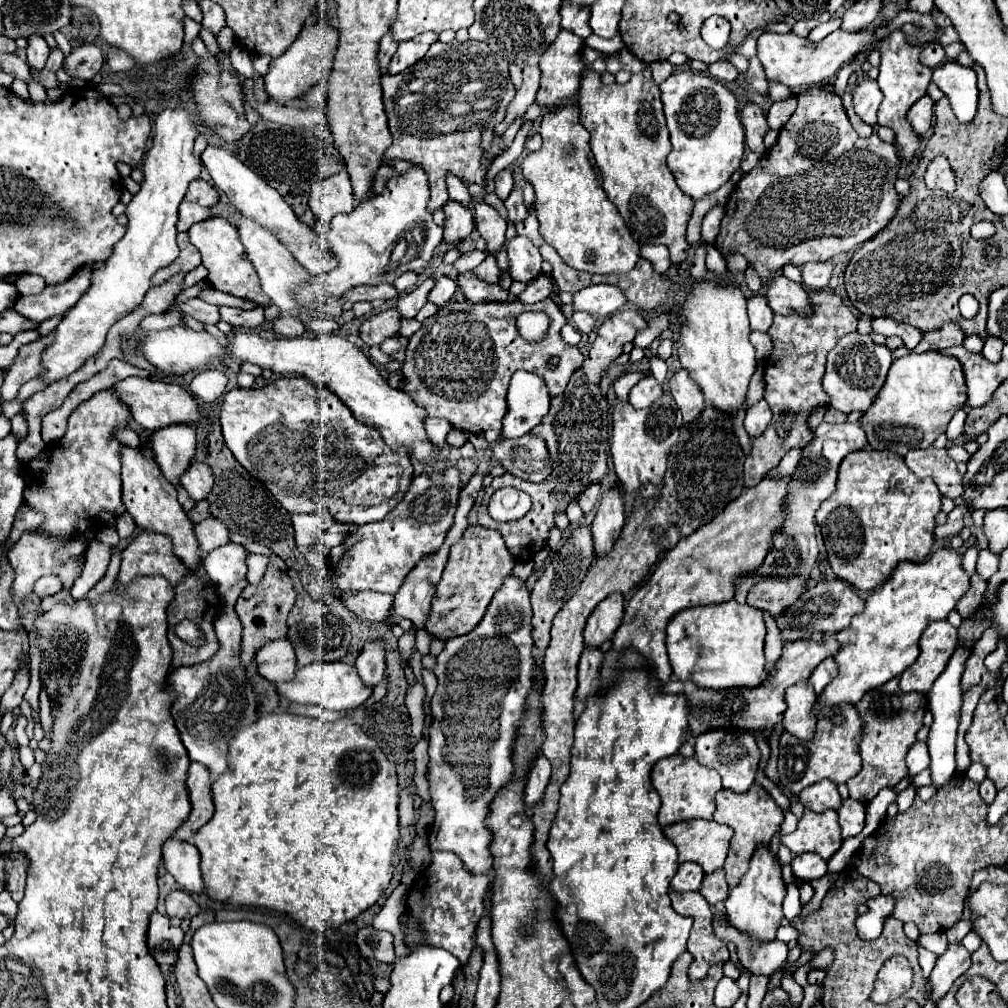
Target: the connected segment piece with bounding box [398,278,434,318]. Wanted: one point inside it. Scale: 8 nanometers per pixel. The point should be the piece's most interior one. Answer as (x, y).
(409, 305)

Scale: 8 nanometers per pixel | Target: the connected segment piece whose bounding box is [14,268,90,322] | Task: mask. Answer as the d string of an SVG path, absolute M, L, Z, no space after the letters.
M82 268L70 280L56 286L46 286L36 296L20 296L14 310L18 310L22 316L34 322L42 322L56 314L68 312L88 290L88 286L90 286L90 270Z

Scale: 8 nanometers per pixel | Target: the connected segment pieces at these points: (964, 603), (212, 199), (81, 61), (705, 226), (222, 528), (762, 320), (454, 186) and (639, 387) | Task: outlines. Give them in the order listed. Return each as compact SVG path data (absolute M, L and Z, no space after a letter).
M978 574L972 576L972 582L970 582L970 590L958 600L956 604L956 610L962 618L970 618L974 614L974 610L980 606L982 602L982 596L984 596L984 590L986 590L986 580L982 580Z
M194 180L190 186L188 186L188 190L186 190L186 200L188 202L198 202L200 206L214 206L214 204L218 204L218 200L220 200L220 196L218 196L218 192L206 182L206 180Z
M84 44L84 46L74 48L74 52L66 58L64 72L74 78L90 80L92 76L100 72L102 64L104 64L102 48L96 44Z
M714 208L706 214L704 222L702 222L702 236L706 242L714 242L714 238L718 236L720 230L720 222L724 218L724 210L722 208Z
M208 518L200 524L196 524L194 530L196 530L196 538L200 542L202 554L210 554L212 550L216 550L216 548L230 542L228 526L218 518Z
M754 294L754 296L748 298L748 316L750 316L750 328L752 330L768 332L774 312L766 304L764 294Z
M454 176L448 178L448 192L450 192L452 200L458 200L458 202L462 202L466 206L470 206L474 202L474 196L468 192L468 188Z
M646 374L644 378L640 378L634 384L628 400L634 408L648 408L660 396L662 396L662 386L656 382L656 378L652 374Z

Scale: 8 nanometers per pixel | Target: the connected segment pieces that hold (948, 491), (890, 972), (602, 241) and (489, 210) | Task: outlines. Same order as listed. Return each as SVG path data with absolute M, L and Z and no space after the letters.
M926 448L914 450L904 456L906 466L920 478L932 478L946 498L960 498L962 496L962 476L956 470L956 462L948 456L946 450Z
M904 956L888 958L876 976L872 1000L884 1004L902 996L911 988L912 979L913 971Z
M566 104L562 108L556 108L554 112L544 114L542 124L540 124L540 136L542 136L542 148L534 154L528 154L522 160L522 174L524 180L532 184L536 202L534 202L534 212L540 222L540 234L546 244L550 244L560 258L572 266L574 270L590 272L590 274L626 274L634 268L638 262L638 250L640 244L632 238L630 230L626 228L618 208L608 200L604 188L602 188L602 178L600 172L594 164L588 140L590 134L588 130L580 124L578 118L578 104Z
M486 202L474 206L474 216L476 228L480 236L486 240L486 252L492 256L498 254L506 242L506 220Z

